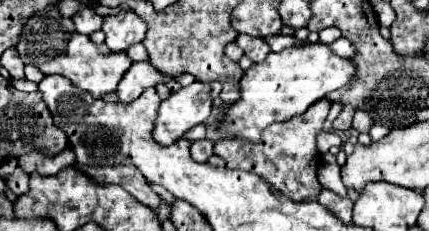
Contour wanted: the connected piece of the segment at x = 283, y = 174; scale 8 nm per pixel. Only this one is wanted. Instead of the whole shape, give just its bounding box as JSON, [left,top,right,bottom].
[214,99,332,201]

